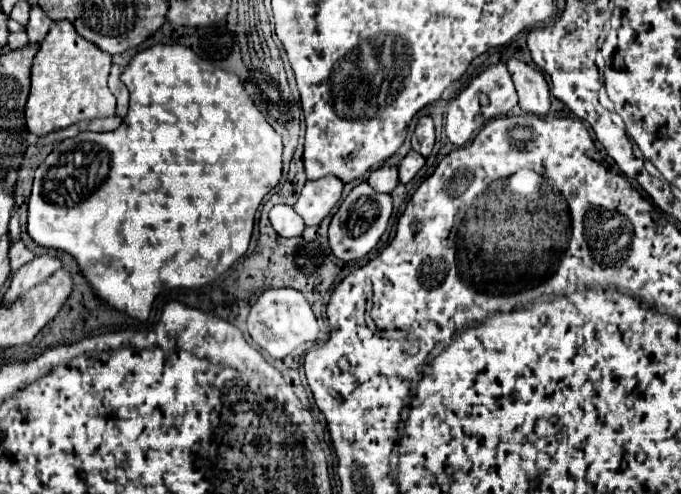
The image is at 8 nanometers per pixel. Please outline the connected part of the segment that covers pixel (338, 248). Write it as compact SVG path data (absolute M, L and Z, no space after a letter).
M362 181L348 193L348 197L342 201L336 215L332 217L332 223L328 229L332 253L342 261L364 257L376 247L380 237L384 235L390 215L392 215L392 197L384 193L376 193L366 181Z

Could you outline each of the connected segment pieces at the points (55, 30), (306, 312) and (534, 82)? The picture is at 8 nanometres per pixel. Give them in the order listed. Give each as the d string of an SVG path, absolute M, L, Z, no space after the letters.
M56 21L40 43L40 51L32 63L30 95L24 107L28 131L44 137L54 129L70 127L82 119L112 117L116 97L106 85L111 67L112 57L84 37L78 37L70 21Z
M266 289L258 301L252 305L248 315L248 333L252 341L264 349L270 357L282 359L292 353L296 347L304 343L312 343L318 337L318 323L316 317L304 299L304 295L296 289Z
M508 59L506 65L516 85L522 111L544 117L550 109L550 89L542 71L520 59Z

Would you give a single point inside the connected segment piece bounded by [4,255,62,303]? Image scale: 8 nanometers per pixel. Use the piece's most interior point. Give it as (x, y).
(40, 268)

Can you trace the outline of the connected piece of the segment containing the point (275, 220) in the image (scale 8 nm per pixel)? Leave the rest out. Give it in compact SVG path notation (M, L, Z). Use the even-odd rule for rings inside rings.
M276 205L270 209L270 223L280 237L296 237L304 231L302 217L288 205Z

